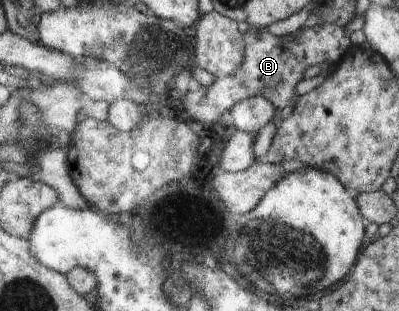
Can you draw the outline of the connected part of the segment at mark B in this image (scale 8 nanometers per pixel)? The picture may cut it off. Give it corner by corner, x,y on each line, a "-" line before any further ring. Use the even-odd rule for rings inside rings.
334,23
316,24
302,29
298,39
292,34
274,36
267,27
251,27
243,34
243,39
245,53
242,65
232,75
215,77
215,82
210,86
193,83
188,91
184,92
184,116
190,115
194,121
208,128
217,123
224,112
230,111
236,103
250,97
265,97
276,109
295,106
299,98
295,91
296,85
303,79
304,71
312,65
320,65
326,61
339,62
353,46
344,28

